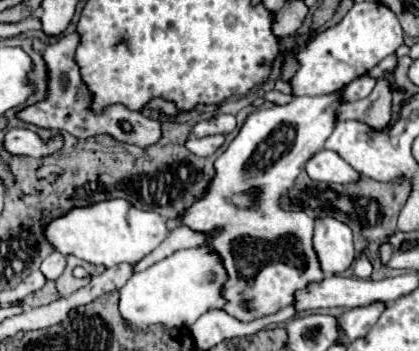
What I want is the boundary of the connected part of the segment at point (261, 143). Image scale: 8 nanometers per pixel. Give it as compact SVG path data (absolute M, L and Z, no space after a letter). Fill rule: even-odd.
M341 90L323 96L293 96L291 104L287 106L271 106L251 112L235 140L215 160L215 176L209 180L203 196L167 222L169 230L173 230L175 226L189 226L193 232L203 234L205 246L221 256L221 262L225 264L229 276L221 288L225 300L223 310L241 322L251 322L279 312L281 308L293 304L297 290L325 278L311 244L311 230L315 220L309 218L305 212L283 210L279 200L283 194L289 192L289 188L293 188L301 166L317 150L323 148L323 142L333 132L335 108L341 104L339 96Z

